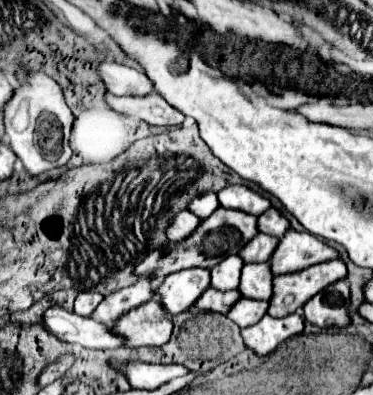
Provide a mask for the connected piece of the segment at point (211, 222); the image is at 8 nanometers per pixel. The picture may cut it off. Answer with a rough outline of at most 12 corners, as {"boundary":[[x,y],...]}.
{"boundary":[[220,208],[186,242],[154,250],[140,276],[214,268],[258,234],[258,218]]}

